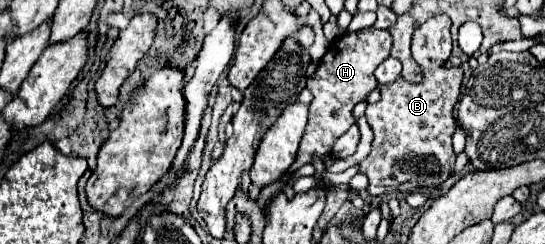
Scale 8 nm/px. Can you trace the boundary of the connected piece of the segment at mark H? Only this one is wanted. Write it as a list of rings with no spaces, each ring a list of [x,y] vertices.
[[[370,26],[358,32],[346,32],[342,38],[328,46],[328,52],[318,64],[316,76],[312,80],[308,78],[306,82],[306,88],[312,92],[314,100],[310,104],[308,126],[300,142],[300,154],[296,156],[296,166],[292,168],[292,174],[306,162],[312,162],[312,154],[318,154],[320,158],[328,154],[336,138],[348,132],[348,128],[354,124],[354,104],[364,100],[378,86],[374,71],[384,58],[390,56],[390,44],[392,36],[388,30],[378,30]]]

